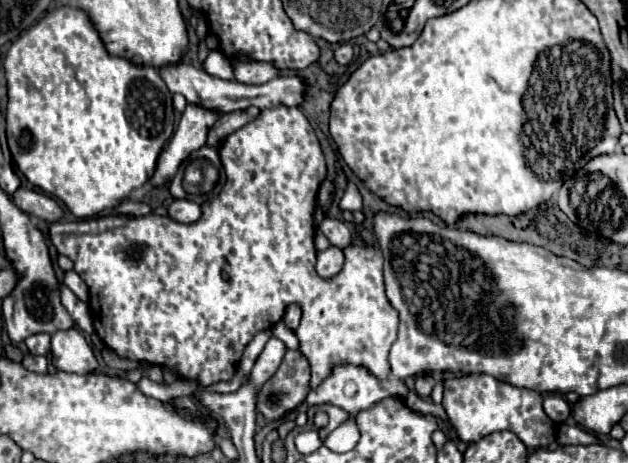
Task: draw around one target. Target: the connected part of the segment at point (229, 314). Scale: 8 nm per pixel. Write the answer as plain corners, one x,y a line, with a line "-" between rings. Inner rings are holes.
287,106
271,108
269,116
259,116
257,120
249,122
247,126
243,126
237,132
233,132
231,136
227,136
227,140
219,148
219,156
221,156
221,162
223,162
223,170
227,174
227,182
225,182
225,186
223,186
223,190
221,190
221,194
217,198
211,198
201,206
203,214
193,224
173,222
169,216
155,216
155,214
143,216
143,218
133,218
133,216
129,218
129,216
121,216
121,214
111,214
111,216
89,218
89,220
57,222
57,224
49,226
51,242
55,244
59,254
63,254
63,256
67,256
67,258
71,258
75,262
75,272
89,286
89,308
91,308
93,326
95,326
95,332
99,334
99,338
107,344
107,348
117,352
121,358
147,362
147,364
153,364
153,366
165,366
171,372
175,372
179,378
199,382
201,386
211,386
211,384
221,382
221,380
231,380
235,370
237,370
237,364
241,360
241,354
243,354
245,346
253,340
253,336
257,332
261,332
261,330
273,328
273,324
277,324
283,318
285,308
289,304
299,304
301,310
303,310
303,316
301,316
300,333
296,336
299,340
299,351
303,352
303,356
311,364
311,388
317,388
337,364
363,366
373,376
377,376
379,380
389,378
391,372
389,372
387,356
389,356
391,344
397,340
399,314
389,304
389,300
385,296
383,254
381,254
381,250
377,246
367,246
367,244
365,246
351,246
351,248
345,250
345,266
335,278
323,280
315,272
317,250
315,250
313,214
315,214
315,204
317,204
317,190
319,190
321,182
325,180
327,168
325,168
325,158
323,158
319,140
317,140
315,132
313,132
311,124
303,116
303,112
299,108
287,108

